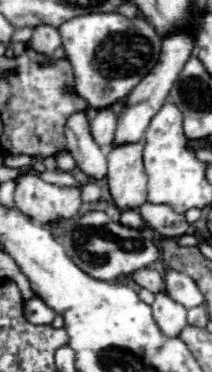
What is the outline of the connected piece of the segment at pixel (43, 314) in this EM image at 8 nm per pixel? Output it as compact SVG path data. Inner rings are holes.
M32 297L32 299L28 299L28 301L24 303L24 315L26 315L26 319L28 319L30 323L34 323L34 325L48 325L48 323L52 323L54 317L56 317L56 313L52 315L52 309L46 307L44 301L38 299L38 297Z

